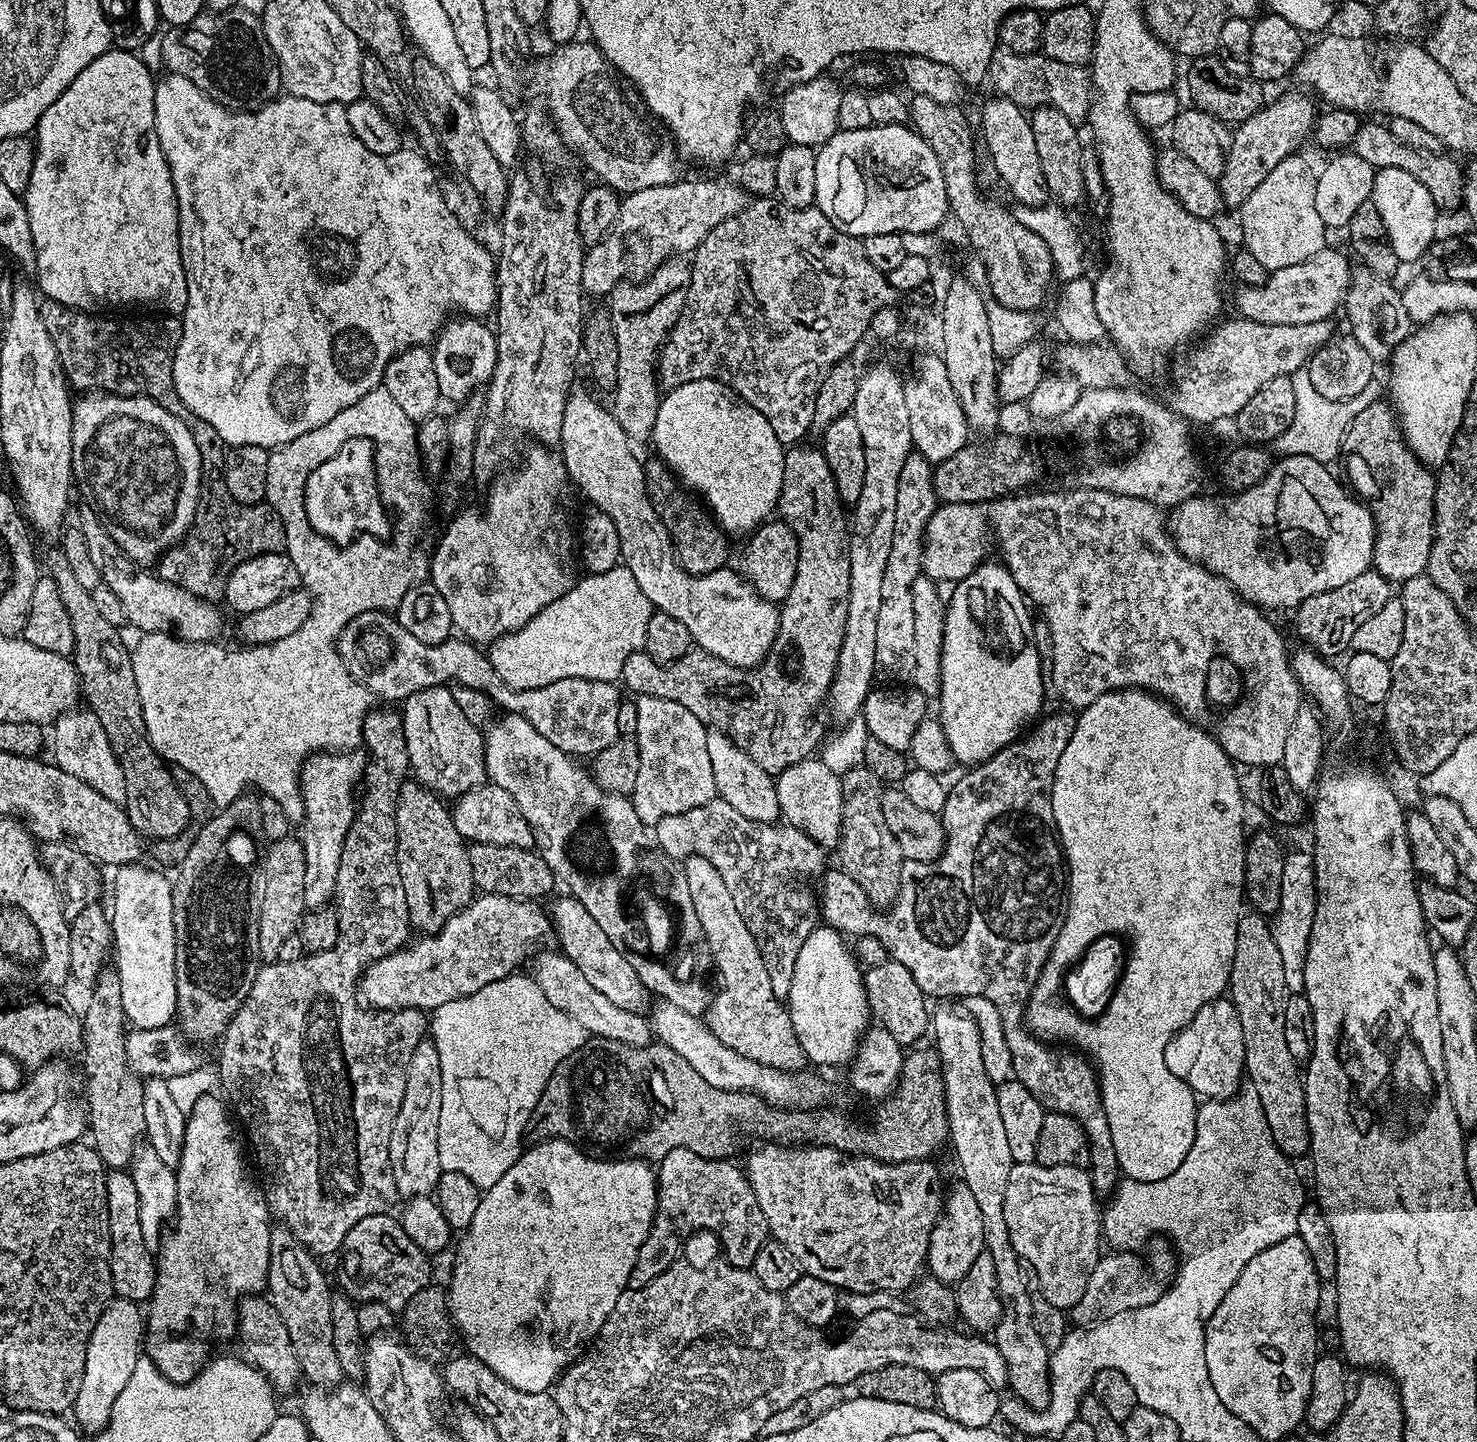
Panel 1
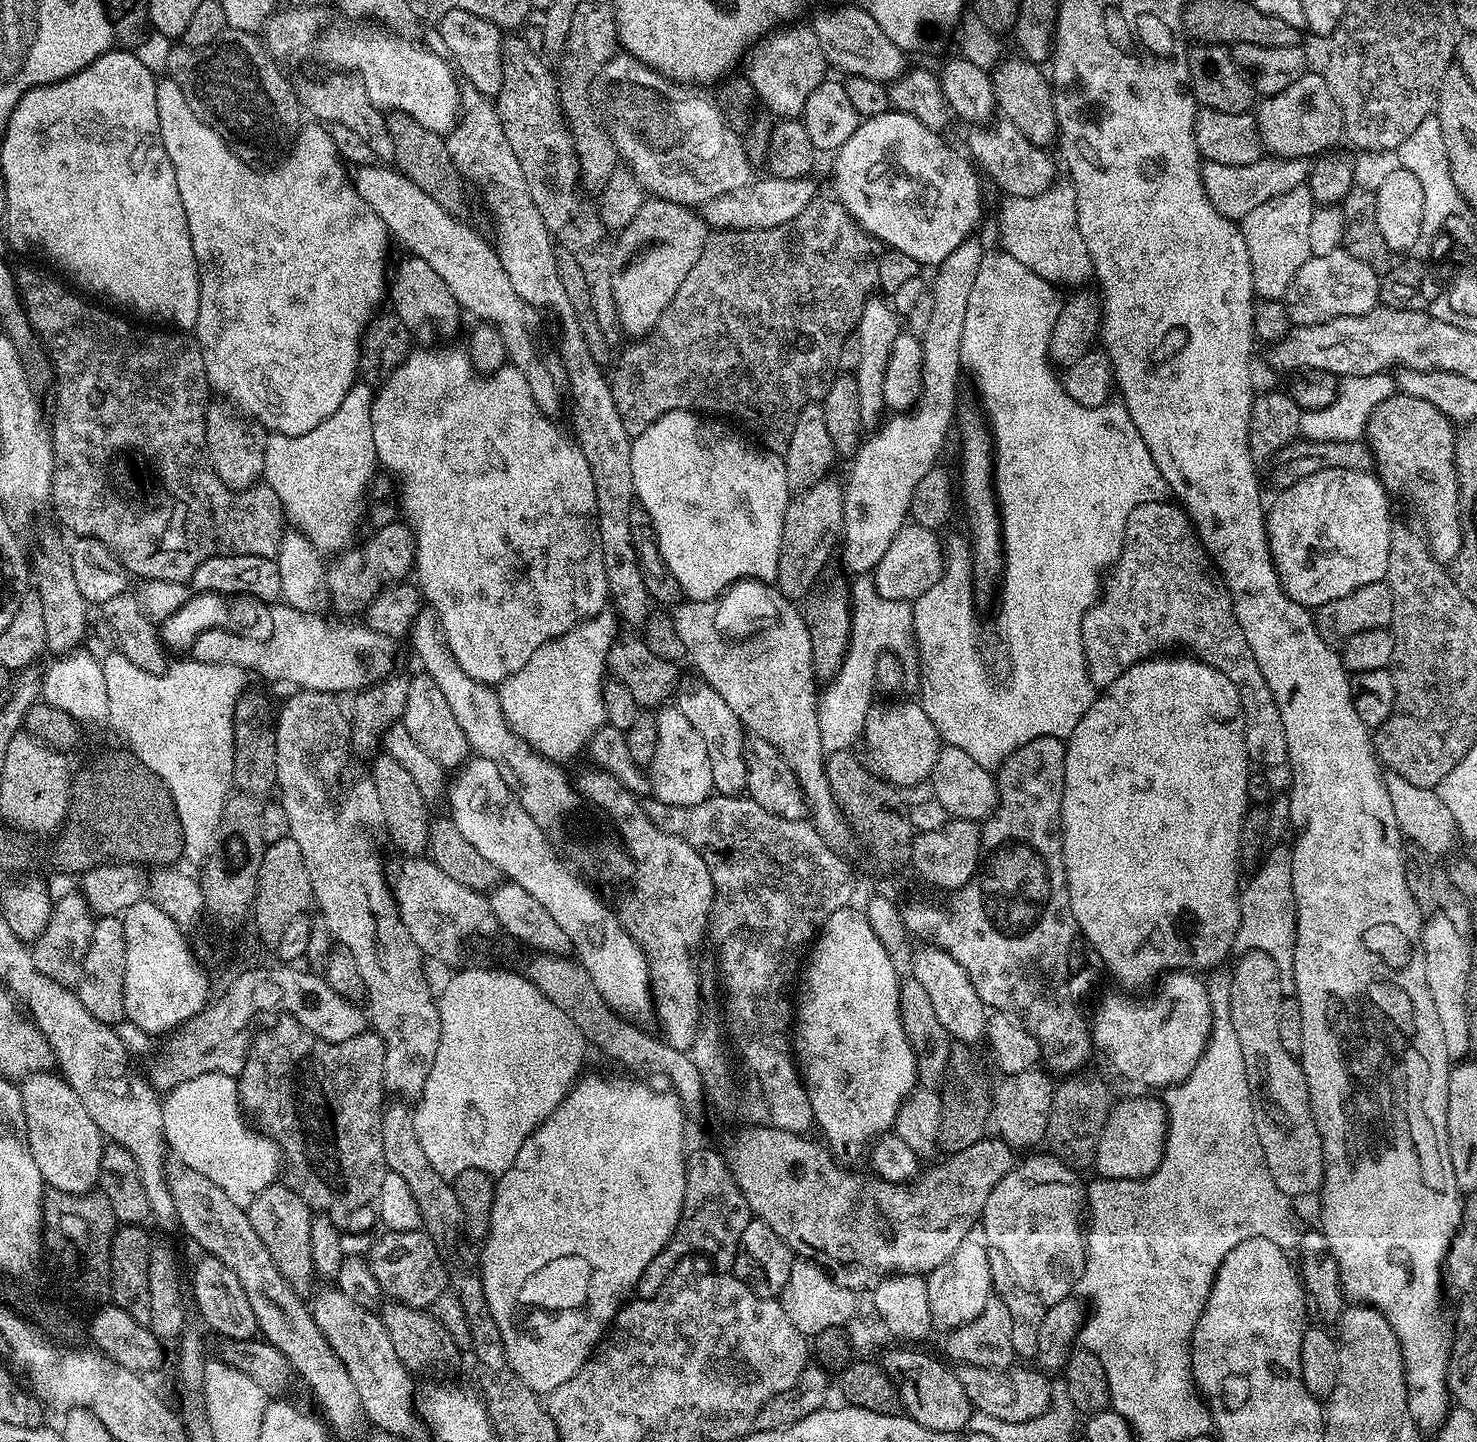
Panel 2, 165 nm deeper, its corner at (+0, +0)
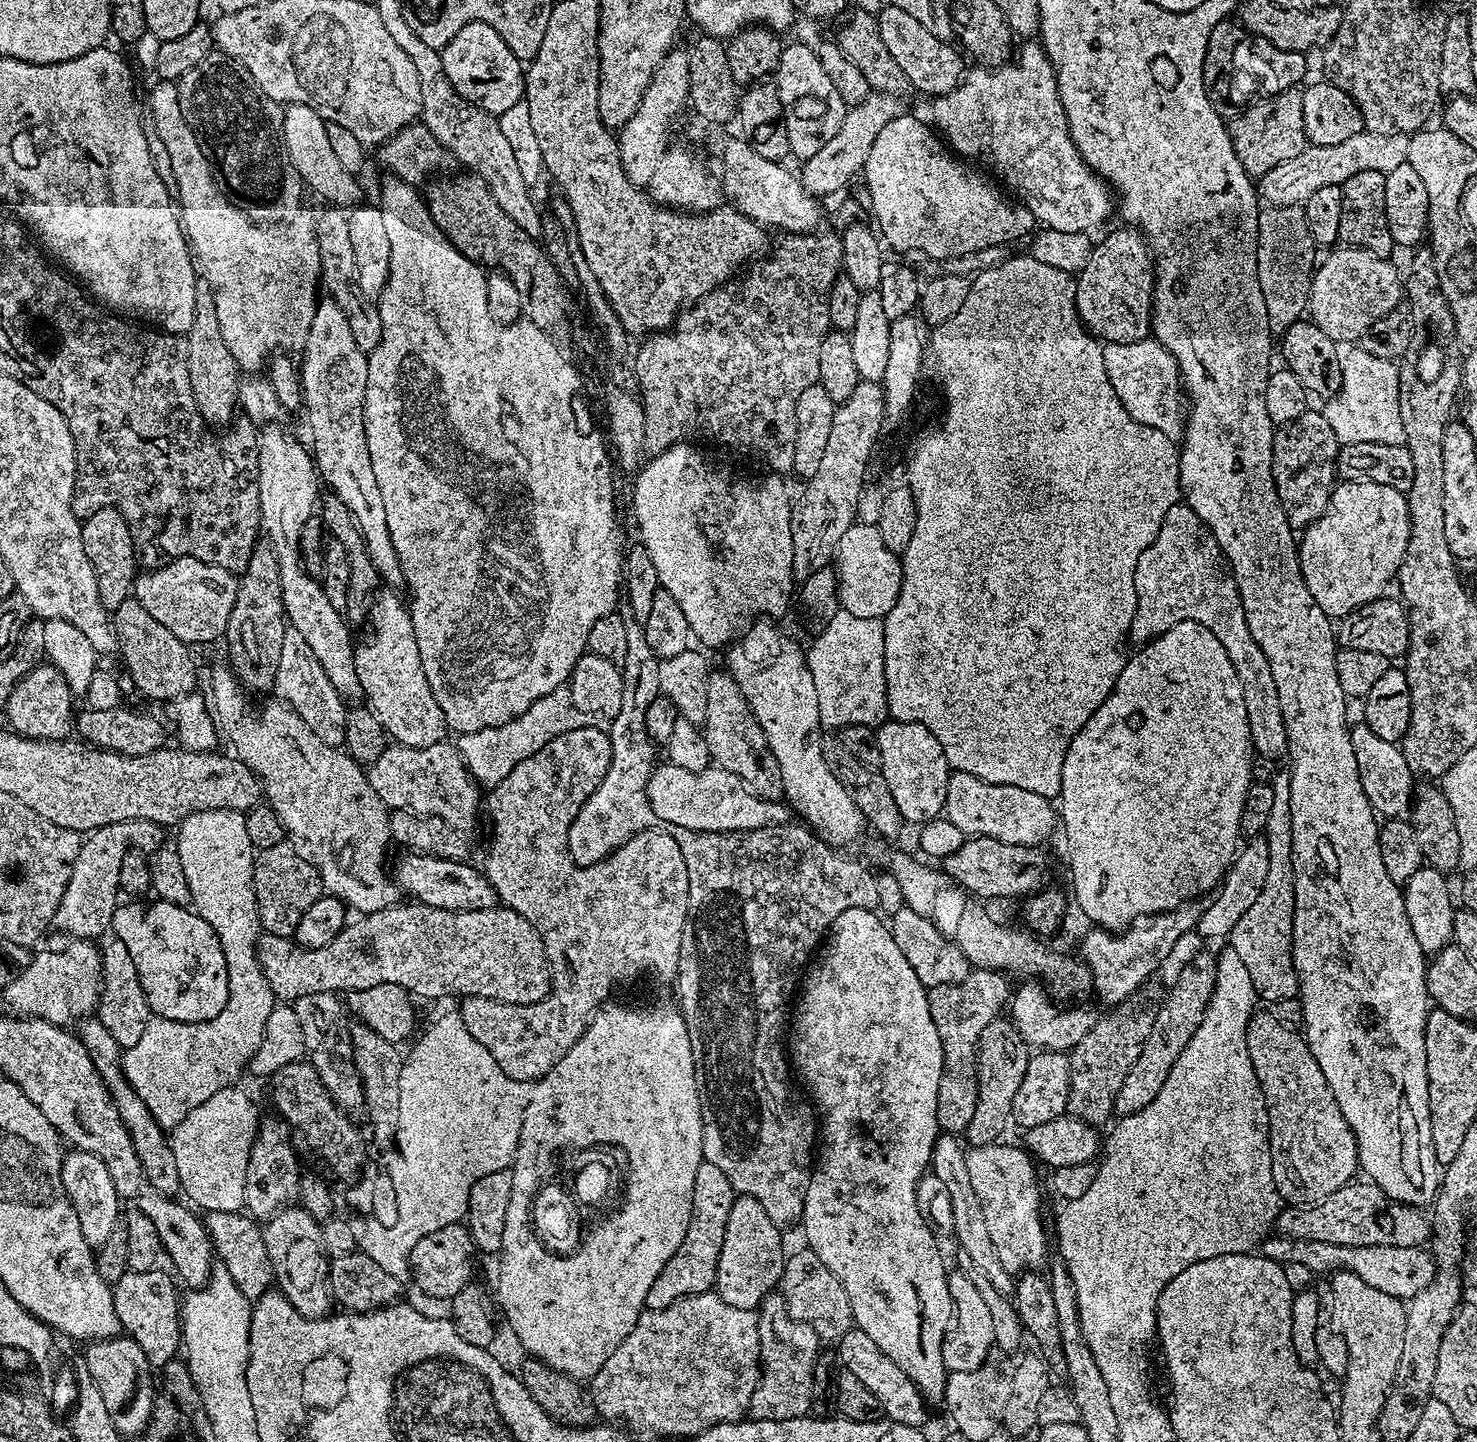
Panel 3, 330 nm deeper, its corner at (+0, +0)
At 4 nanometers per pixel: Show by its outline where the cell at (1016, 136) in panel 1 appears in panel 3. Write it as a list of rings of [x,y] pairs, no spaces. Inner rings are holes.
[[[889,2],[883,6],[884,9],[876,16],[878,30],[882,34],[886,50],[890,50],[890,58],[898,62],[898,67],[901,68],[902,74],[906,74],[909,85],[925,92],[928,98],[941,96],[957,88],[966,71],[965,57],[961,49],[955,43],[934,37],[913,15],[906,14],[897,6]]]

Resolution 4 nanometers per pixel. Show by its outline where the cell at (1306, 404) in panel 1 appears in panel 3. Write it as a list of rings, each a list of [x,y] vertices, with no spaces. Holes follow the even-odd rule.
[[[1348,346],[1339,353],[1340,387],[1335,389],[1332,401],[1322,408],[1326,422],[1330,422],[1330,430],[1334,430],[1337,441],[1345,444],[1403,444],[1402,414],[1398,414],[1398,382],[1400,370],[1395,359],[1387,360],[1370,354],[1363,346]]]

